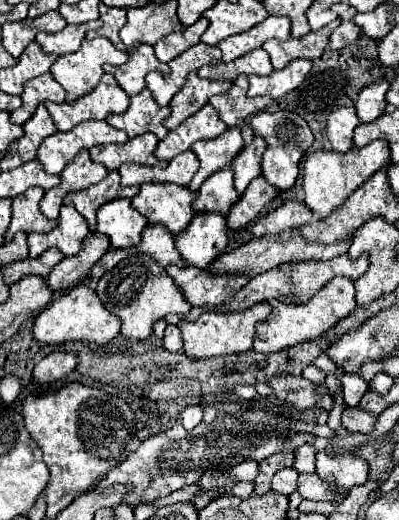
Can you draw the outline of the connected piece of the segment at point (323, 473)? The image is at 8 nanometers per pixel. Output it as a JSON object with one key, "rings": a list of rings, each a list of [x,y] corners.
{"rings":[[[327,449],[317,453],[317,469],[315,473],[329,485],[335,485],[339,491],[349,491],[353,485],[365,485],[369,479],[369,467],[367,461],[345,453],[339,457],[333,457]]]}

